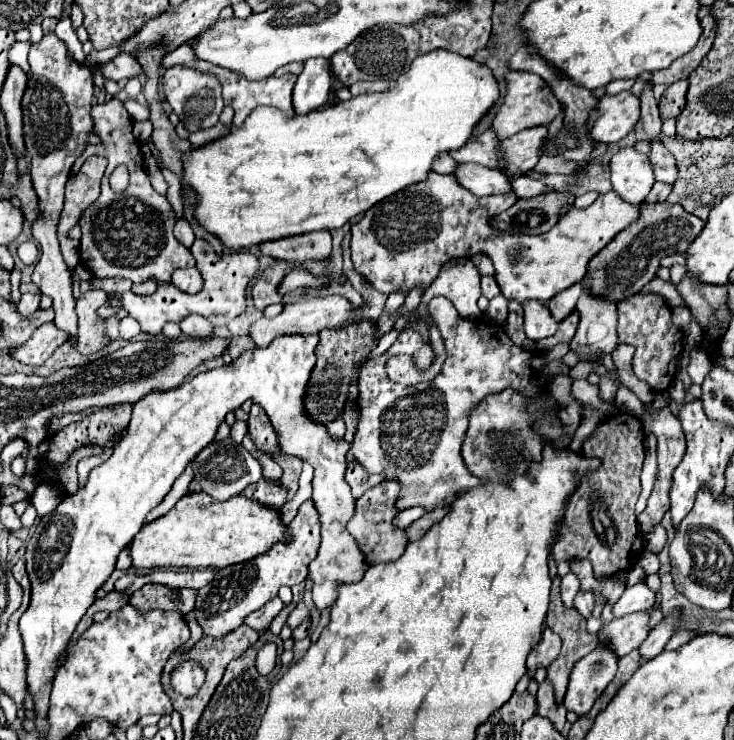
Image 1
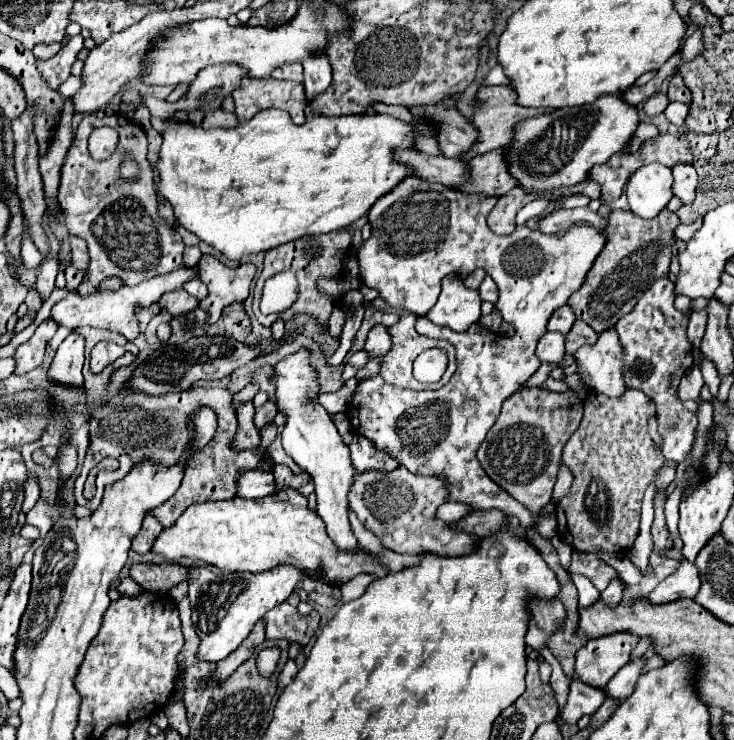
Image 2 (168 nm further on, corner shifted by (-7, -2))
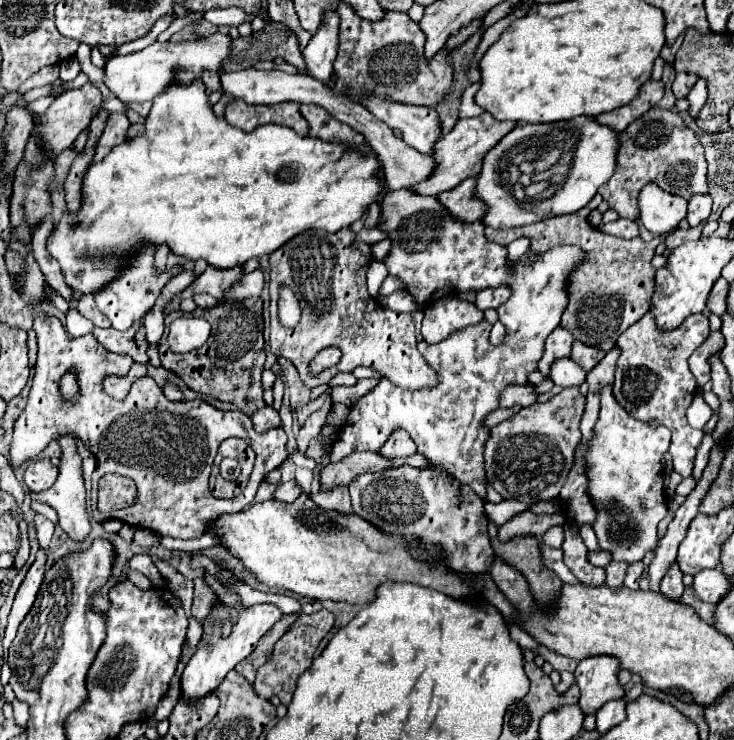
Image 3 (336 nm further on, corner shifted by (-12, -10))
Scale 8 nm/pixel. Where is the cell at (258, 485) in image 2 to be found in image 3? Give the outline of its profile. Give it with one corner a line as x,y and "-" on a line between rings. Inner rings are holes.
290,480
290,482
284,482
284,484
278,484
276,492
274,492
274,500
280,500
280,502
292,502
300,496
302,488
296,480

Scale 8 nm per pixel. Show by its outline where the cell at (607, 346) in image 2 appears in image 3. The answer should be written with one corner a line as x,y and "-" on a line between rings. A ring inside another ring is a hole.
612,384
600,392
600,420
596,436
586,452
588,478
592,484
592,498
598,506
598,520
594,532
602,550
610,550
616,562
638,562
648,550
656,548
658,522
666,516
666,496
662,486
660,458
670,446
668,428
648,428
648,424
628,416
612,396
-
640,506
646,506
644,510

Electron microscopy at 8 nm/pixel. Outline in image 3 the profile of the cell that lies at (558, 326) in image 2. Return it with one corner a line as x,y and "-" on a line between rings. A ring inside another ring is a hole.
556,328
548,338
546,338
546,350
544,356
538,362
538,368
544,376
548,376
548,368
554,360
570,356
570,348
572,348
572,334
566,328

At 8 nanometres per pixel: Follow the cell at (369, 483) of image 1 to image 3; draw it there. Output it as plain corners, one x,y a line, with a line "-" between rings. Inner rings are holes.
396,430
378,452
380,452
380,456
388,456
388,460
408,458
408,456
416,454
416,444
404,430

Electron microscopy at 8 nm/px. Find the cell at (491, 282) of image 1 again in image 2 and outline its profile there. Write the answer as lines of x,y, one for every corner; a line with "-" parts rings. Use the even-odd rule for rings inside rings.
485,276
485,280
483,280
481,286
479,286
479,294
481,294
483,300
495,304
495,302
497,302
497,284
495,284
489,276

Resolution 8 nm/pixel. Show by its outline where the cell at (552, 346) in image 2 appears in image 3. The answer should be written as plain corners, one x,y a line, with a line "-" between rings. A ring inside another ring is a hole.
564,358
564,360
556,360
556,364
552,364
552,372
548,374
548,378
556,384
556,386
580,386
586,378
586,372
572,360
572,358

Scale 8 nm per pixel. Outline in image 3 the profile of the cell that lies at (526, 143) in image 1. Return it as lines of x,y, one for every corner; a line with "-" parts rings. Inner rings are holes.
478,178
464,180
464,184
458,184
456,188
438,196
438,200
452,212
452,216
462,222
476,222
488,210
488,204
476,196
476,180

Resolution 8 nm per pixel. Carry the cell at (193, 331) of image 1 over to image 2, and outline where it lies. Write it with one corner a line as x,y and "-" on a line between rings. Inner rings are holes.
177,290
177,292
169,292
159,300
161,308
167,308
173,316
181,316
187,314
189,310
193,310
193,298
185,292
185,290

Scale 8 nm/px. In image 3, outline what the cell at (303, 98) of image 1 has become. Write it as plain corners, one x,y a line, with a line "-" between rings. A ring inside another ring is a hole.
334,12
326,14
324,24
310,38
308,46
302,50
306,60
308,76
320,80
322,84
330,84
332,80
332,64
336,60
336,38
338,38
338,16

